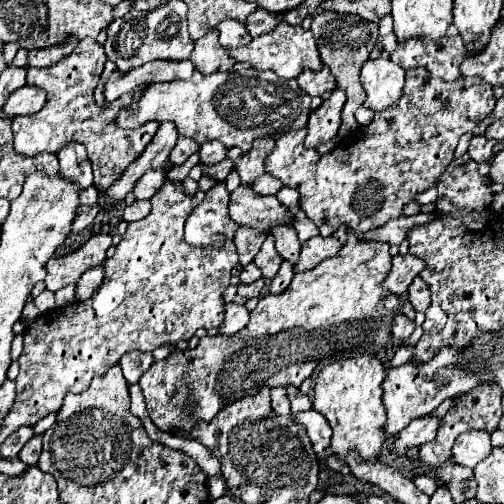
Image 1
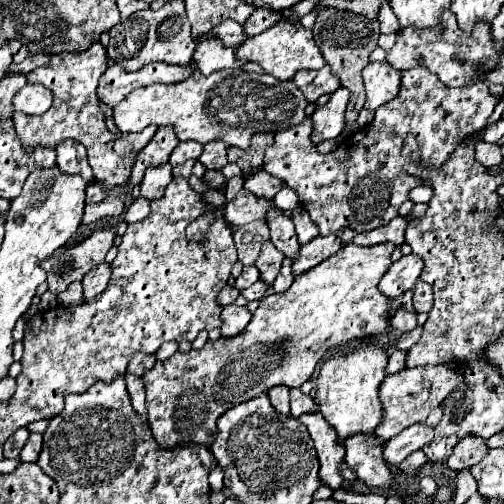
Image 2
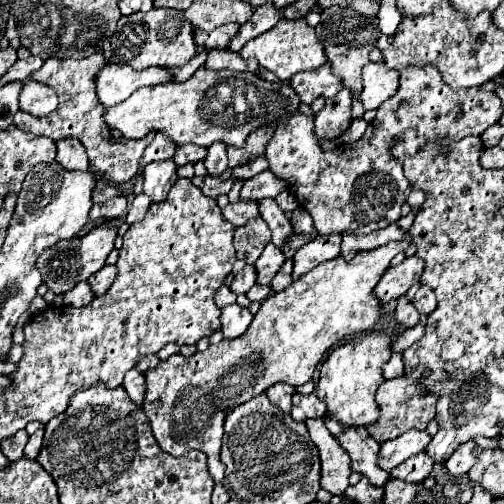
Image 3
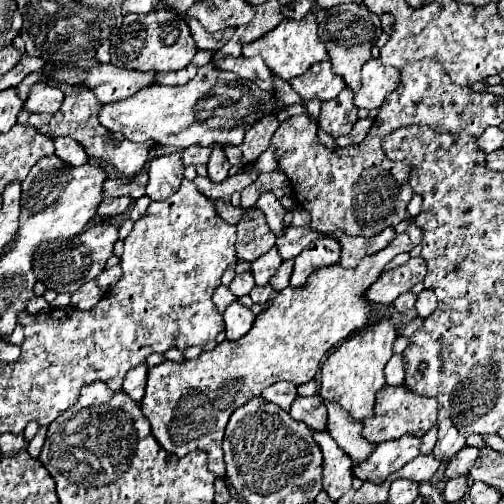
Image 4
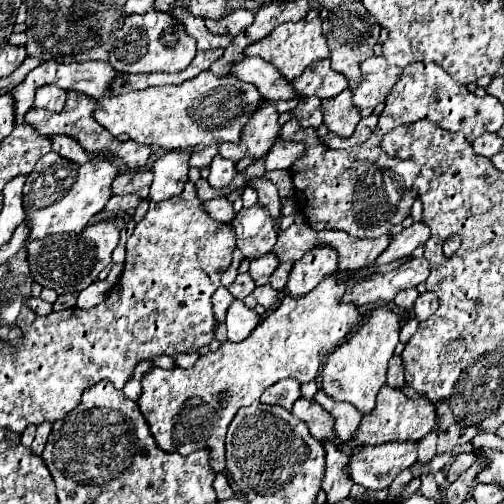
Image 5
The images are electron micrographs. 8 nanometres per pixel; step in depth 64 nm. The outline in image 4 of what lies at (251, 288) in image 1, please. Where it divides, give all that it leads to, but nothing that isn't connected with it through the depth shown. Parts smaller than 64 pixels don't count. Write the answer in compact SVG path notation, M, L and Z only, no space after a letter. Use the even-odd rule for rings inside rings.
M254 286L250 292L252 302L258 302L258 304L266 304L268 300L272 300L272 296L274 296L274 290L270 286Z

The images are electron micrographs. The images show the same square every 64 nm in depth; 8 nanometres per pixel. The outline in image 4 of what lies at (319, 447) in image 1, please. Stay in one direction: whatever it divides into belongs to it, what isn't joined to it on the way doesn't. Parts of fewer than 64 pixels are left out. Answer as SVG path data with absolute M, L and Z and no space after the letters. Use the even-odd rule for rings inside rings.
M326 430L314 432L312 436L324 454L324 490L330 500L338 500L352 486L352 460Z

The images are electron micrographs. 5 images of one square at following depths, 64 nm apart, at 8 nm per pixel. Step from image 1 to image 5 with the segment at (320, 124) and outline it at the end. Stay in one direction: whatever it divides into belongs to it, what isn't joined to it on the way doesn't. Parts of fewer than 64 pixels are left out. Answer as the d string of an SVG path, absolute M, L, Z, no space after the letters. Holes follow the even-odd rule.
M352 90L340 92L336 98L322 100L322 114L324 114L324 126L342 138L352 136L358 120L360 110L352 104Z

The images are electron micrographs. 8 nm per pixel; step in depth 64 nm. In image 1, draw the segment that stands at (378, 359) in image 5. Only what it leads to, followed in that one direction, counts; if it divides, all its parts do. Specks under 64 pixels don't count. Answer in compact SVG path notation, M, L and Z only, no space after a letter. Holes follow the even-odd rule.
M356 354L352 358L338 358L326 364L314 386L314 410L318 410L332 426L332 452L340 462L346 462L354 450L362 460L378 458L386 432L386 410L382 406L382 380L386 372L382 362L372 354Z

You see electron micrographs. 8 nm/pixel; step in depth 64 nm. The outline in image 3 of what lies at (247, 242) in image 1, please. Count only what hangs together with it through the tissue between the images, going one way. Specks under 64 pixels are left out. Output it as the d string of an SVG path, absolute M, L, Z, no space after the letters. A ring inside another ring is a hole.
M260 216L250 220L248 224L236 228L236 232L234 232L236 254L246 264L254 264L268 242L270 242L268 224L264 224L264 220L260 220Z

